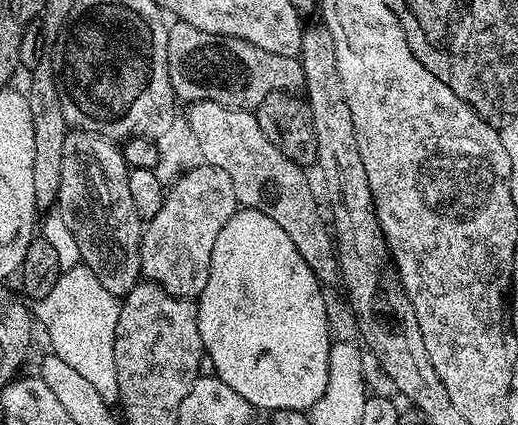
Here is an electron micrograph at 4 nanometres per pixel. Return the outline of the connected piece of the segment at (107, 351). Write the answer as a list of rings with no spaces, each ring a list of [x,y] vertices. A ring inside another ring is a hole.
[[[81,263],[63,270],[50,294],[35,302],[32,309],[33,318],[46,329],[51,354],[89,380],[102,396],[102,401],[110,407],[115,406],[120,398],[114,366],[119,302],[119,298],[110,295],[110,291],[101,285],[94,271]]]

